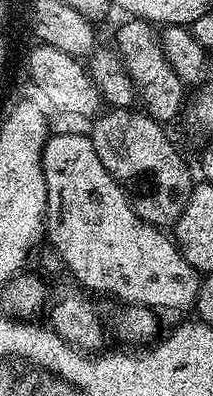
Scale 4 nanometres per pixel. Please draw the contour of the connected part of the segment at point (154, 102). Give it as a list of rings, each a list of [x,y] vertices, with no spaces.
[[[130,16],[125,21],[126,23],[115,32],[113,45],[117,49],[118,57],[122,59],[128,76],[134,81],[137,101],[149,118],[170,124],[182,110],[182,101],[188,94],[187,87],[183,86],[180,76],[176,76],[172,64],[168,64],[162,51],[159,31],[144,18]]]

